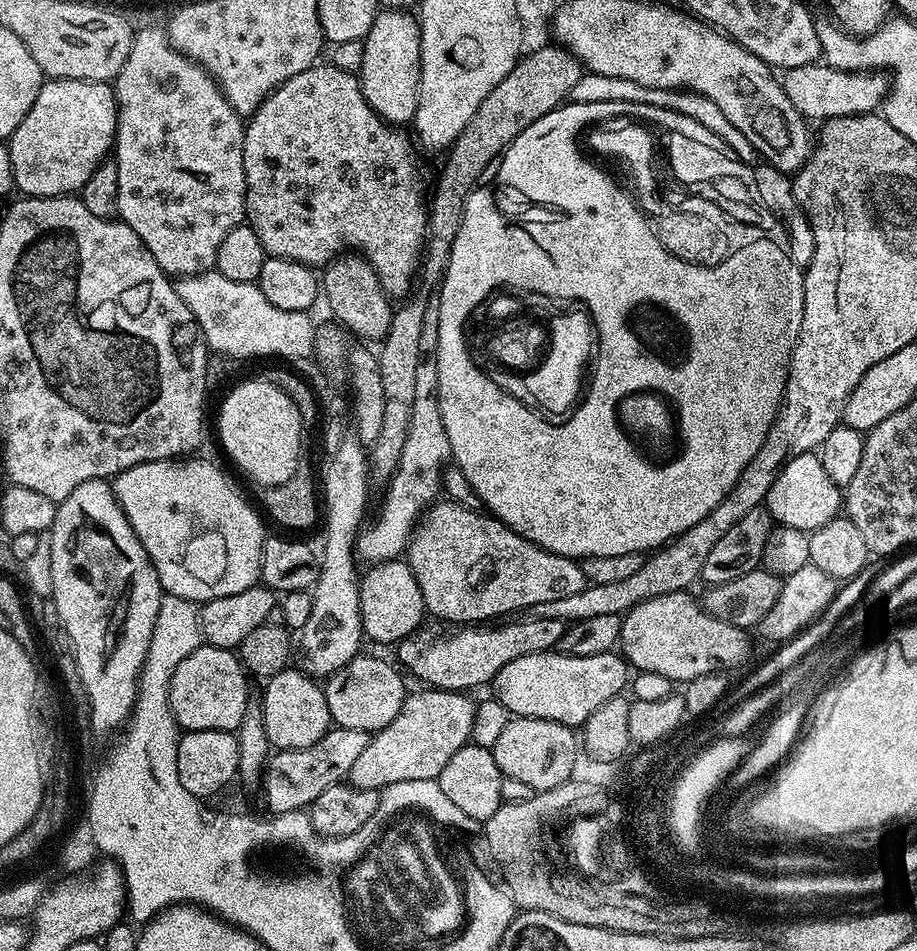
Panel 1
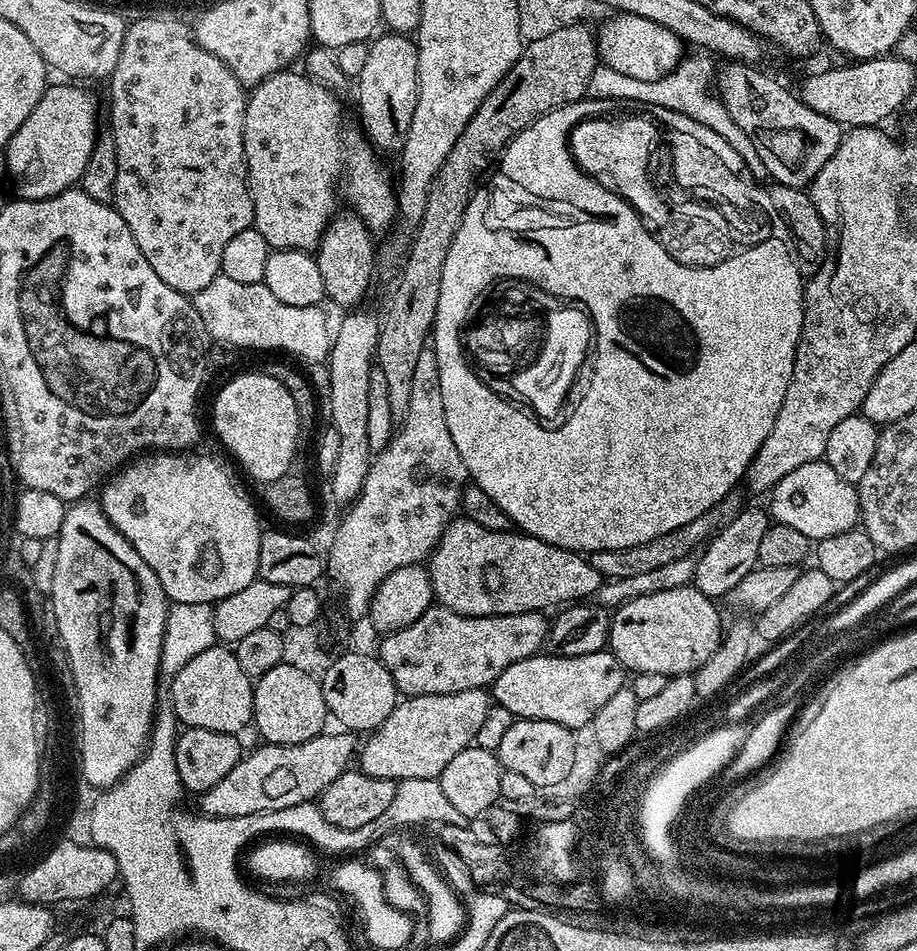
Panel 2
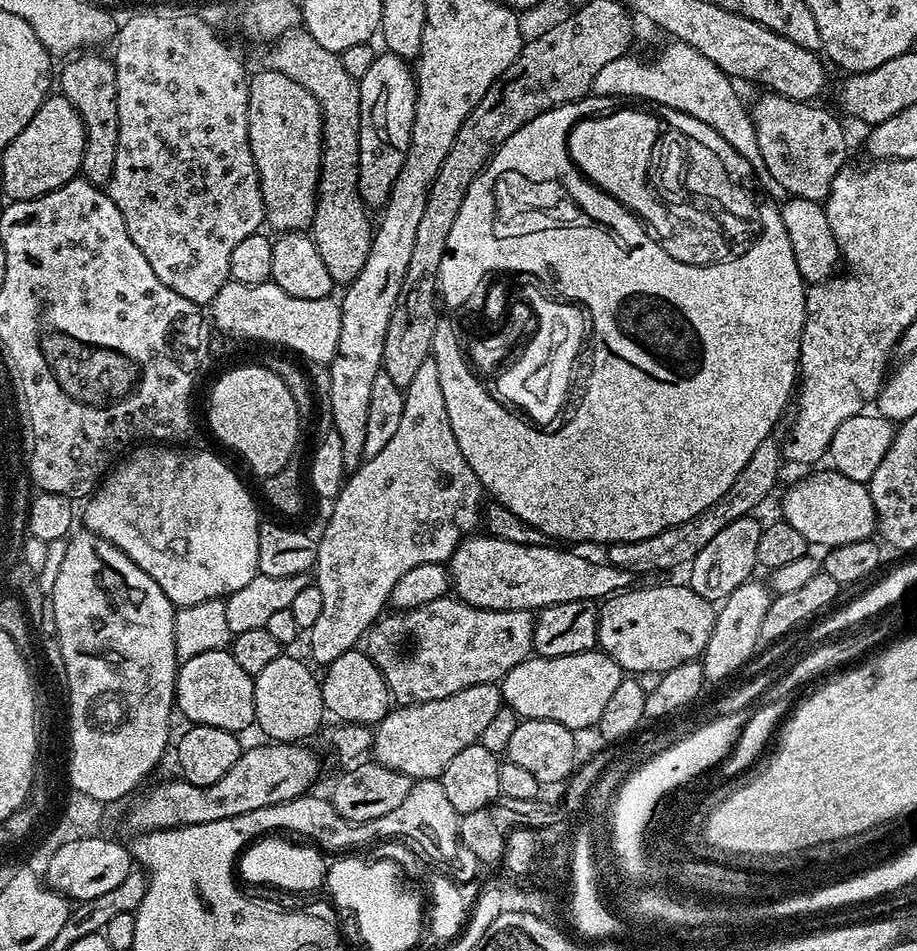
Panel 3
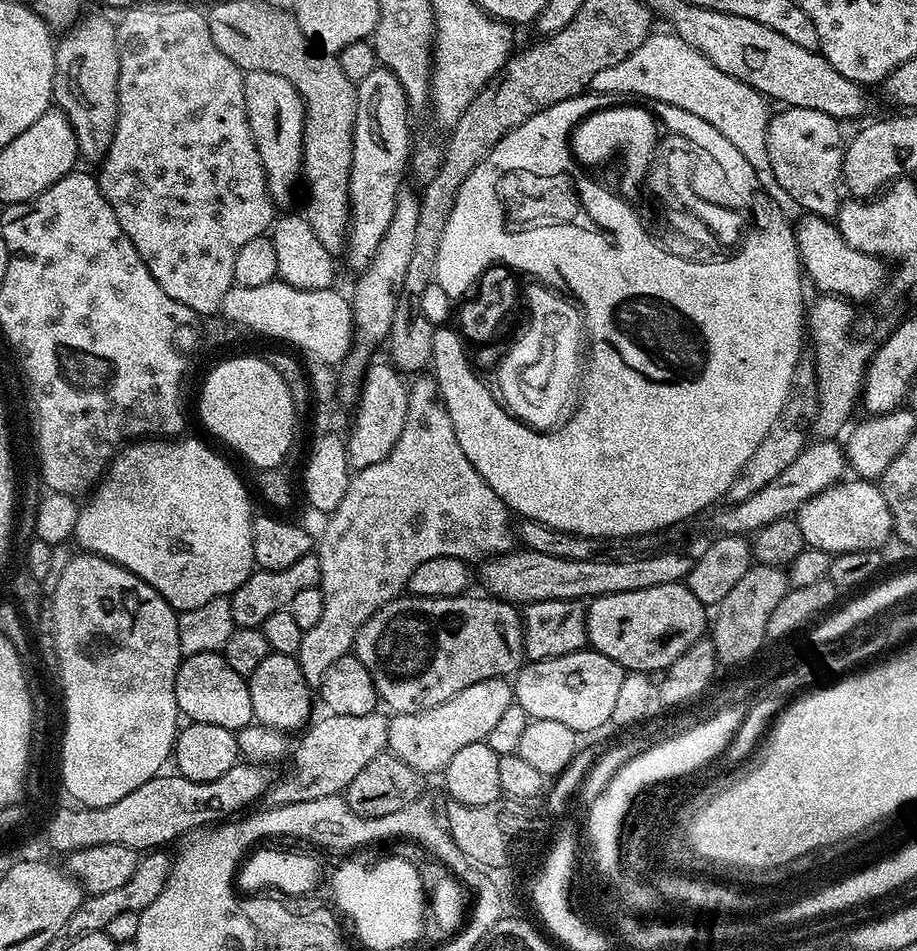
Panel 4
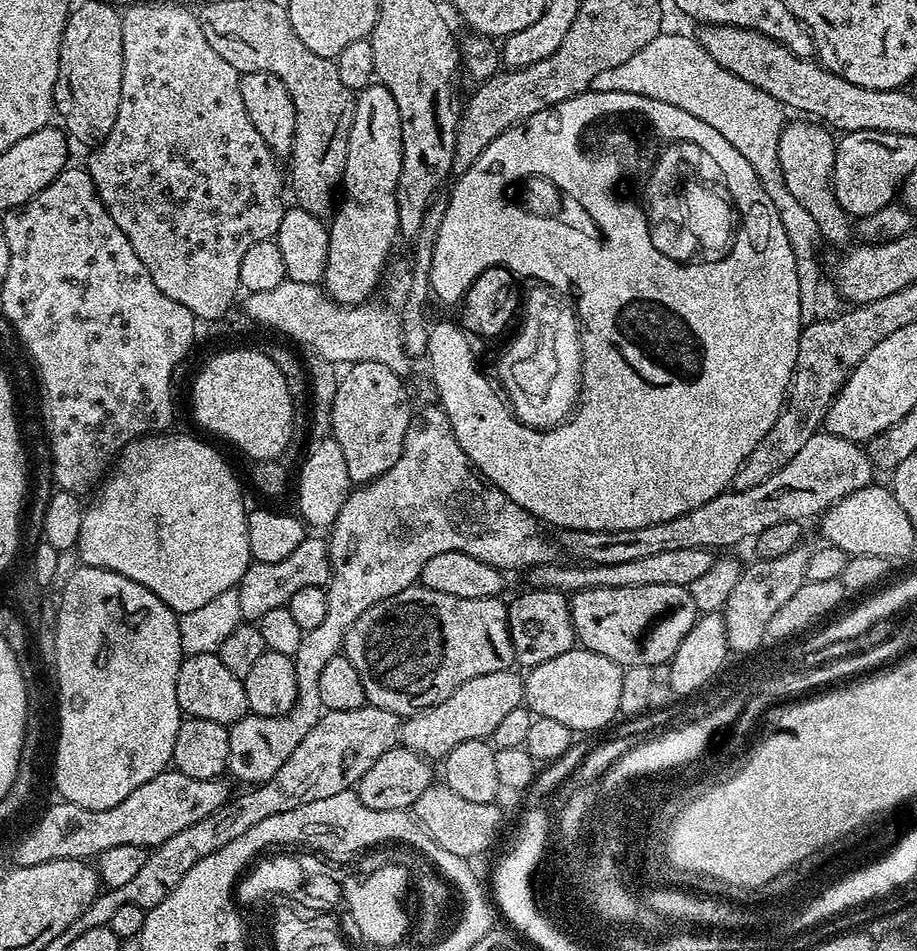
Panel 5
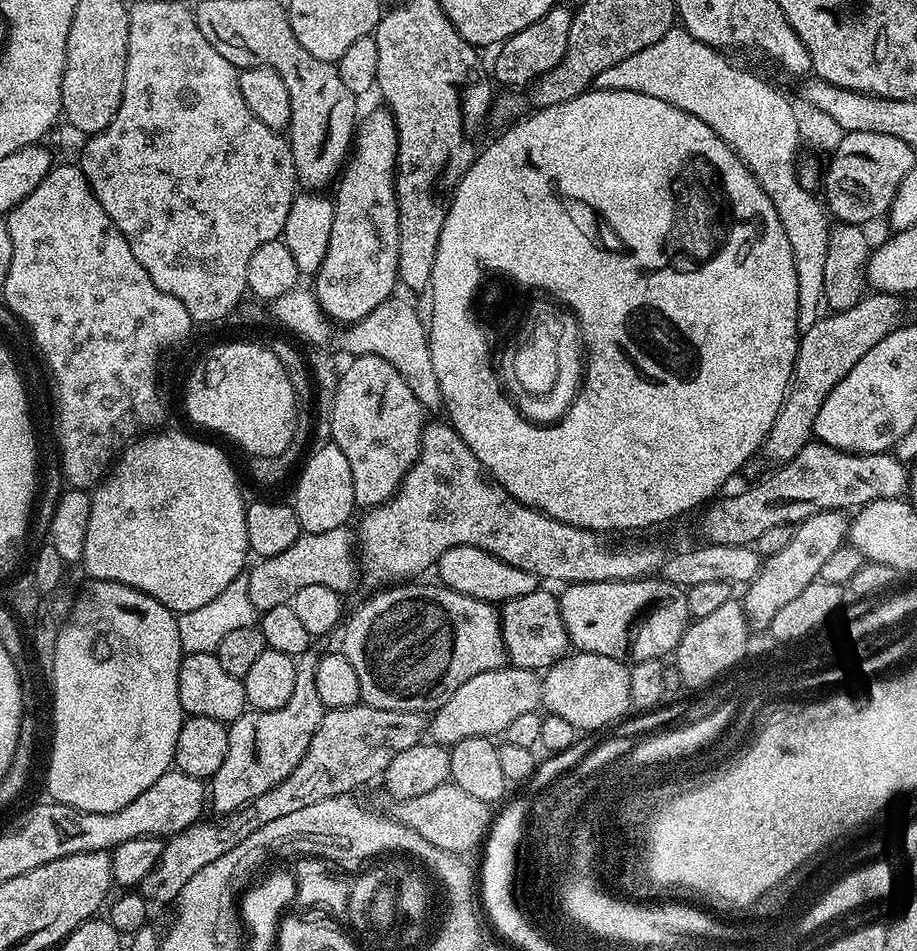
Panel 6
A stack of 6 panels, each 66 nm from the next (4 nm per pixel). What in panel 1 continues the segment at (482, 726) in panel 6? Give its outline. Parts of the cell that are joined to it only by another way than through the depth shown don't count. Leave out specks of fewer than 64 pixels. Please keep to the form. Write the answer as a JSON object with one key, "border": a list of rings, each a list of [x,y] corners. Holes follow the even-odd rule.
{"border":[[[430,687],[420,691],[424,692],[409,691],[405,695],[398,718],[375,733],[354,766],[350,766],[346,780],[353,788],[383,790],[394,782],[436,780],[442,774],[442,766],[469,743],[476,709],[471,695]]]}

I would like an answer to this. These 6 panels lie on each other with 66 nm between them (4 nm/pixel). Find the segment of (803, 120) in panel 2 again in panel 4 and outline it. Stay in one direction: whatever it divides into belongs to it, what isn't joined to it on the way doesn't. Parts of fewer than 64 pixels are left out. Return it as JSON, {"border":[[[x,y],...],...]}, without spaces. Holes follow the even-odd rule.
{"border":[[[784,106],[779,111],[780,113],[777,116],[775,113],[768,122],[770,166],[774,170],[774,178],[778,178],[778,186],[782,186],[782,190],[786,190],[786,194],[790,194],[790,198],[794,198],[805,213],[829,218],[835,217],[836,213],[840,211],[842,203],[841,189],[838,185],[842,180],[846,147],[846,136],[840,133],[841,121],[836,120],[830,114],[822,114],[822,110]]]}

